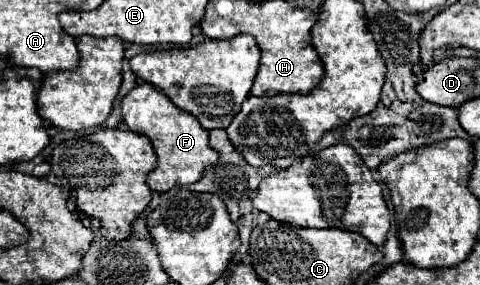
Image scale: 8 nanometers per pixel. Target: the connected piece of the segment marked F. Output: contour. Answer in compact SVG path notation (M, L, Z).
M138 84L124 96L122 116L128 128L148 136L156 150L158 164L148 176L148 186L154 192L166 192L174 186L194 184L210 166L218 162L218 152L210 148L210 134L200 126L198 118L172 106L172 102L168 102L168 98L164 98L164 94L160 94L160 90L156 90L152 84Z

